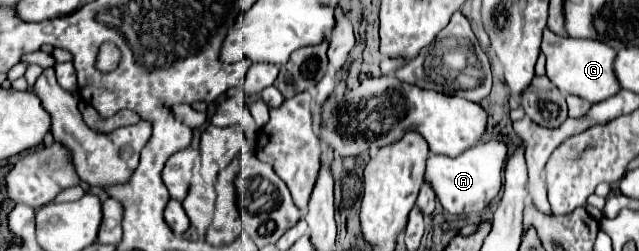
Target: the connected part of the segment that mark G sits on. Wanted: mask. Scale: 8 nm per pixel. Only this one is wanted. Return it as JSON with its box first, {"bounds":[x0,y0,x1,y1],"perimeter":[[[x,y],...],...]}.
{"bounds":[542,29,622,103],"perimeter":[[[546,29],[542,39],[542,51],[546,55],[546,75],[564,95],[576,95],[590,103],[598,103],[622,91],[614,73],[616,51],[610,49],[610,45],[602,45],[602,41],[592,39],[560,37]]]}

